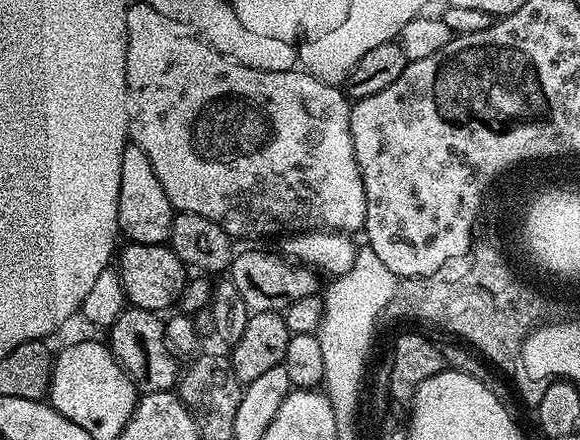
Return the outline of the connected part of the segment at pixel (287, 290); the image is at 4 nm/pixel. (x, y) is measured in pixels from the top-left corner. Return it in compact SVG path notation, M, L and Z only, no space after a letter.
M256 248L249 252L237 251L233 255L230 269L230 279L238 294L242 294L242 302L246 302L249 313L270 312L287 306L298 298L315 296L322 288L319 278L321 279L311 267L301 266L280 254L275 256L272 252L259 252Z

